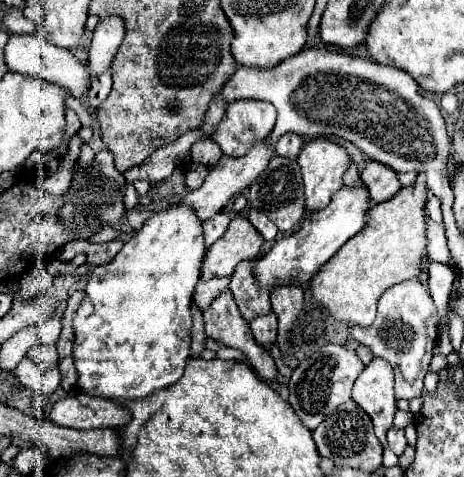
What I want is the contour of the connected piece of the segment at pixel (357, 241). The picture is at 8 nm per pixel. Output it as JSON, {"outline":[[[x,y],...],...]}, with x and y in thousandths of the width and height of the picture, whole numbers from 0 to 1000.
{"outline":[[[901,367],[892,392],[866,392],[845,417],[806,430],[797,442],[793,476],[784,476],[780,488],[750,501],[672,581],[672,589],[668,589],[672,623],[681,635],[690,635],[698,648],[707,648],[707,656],[716,660],[720,673],[759,677],[772,686],[802,681],[802,673],[810,665],[810,635],[815,635],[819,618],[832,606],[841,606],[866,589],[901,581],[905,547],[918,535],[918,497],[914,497],[914,484],[918,484],[918,438],[914,438],[918,434],[918,405],[914,400],[918,400],[918,384]]]}

